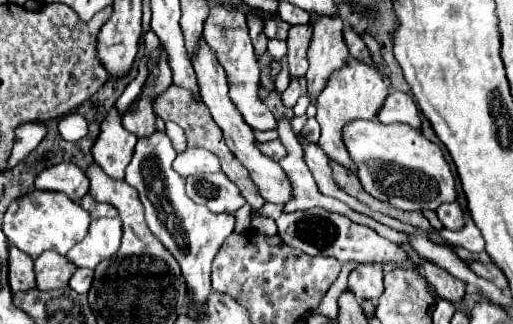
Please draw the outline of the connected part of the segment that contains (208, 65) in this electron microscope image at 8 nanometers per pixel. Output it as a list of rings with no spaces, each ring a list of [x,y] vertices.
[[[201,37],[195,49],[195,55],[191,57],[193,69],[197,73],[197,83],[199,83],[199,93],[203,103],[209,107],[215,123],[221,125],[223,137],[227,141],[227,147],[233,151],[233,155],[249,169],[251,179],[255,181],[255,185],[259,187],[259,193],[263,193],[265,201],[271,203],[287,203],[293,195],[291,195],[291,183],[285,175],[285,171],[281,169],[281,165],[277,161],[271,161],[267,155],[263,155],[259,151],[259,147],[255,145],[255,137],[253,137],[253,129],[245,123],[243,115],[239,113],[239,109],[233,105],[233,101],[229,99],[229,83],[227,83],[227,75],[223,71],[223,67],[219,65],[215,51],[205,43],[205,39]]]

